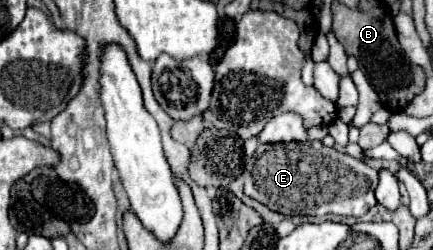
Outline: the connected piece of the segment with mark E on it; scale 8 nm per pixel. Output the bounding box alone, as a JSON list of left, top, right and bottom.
[243,141,379,217]

